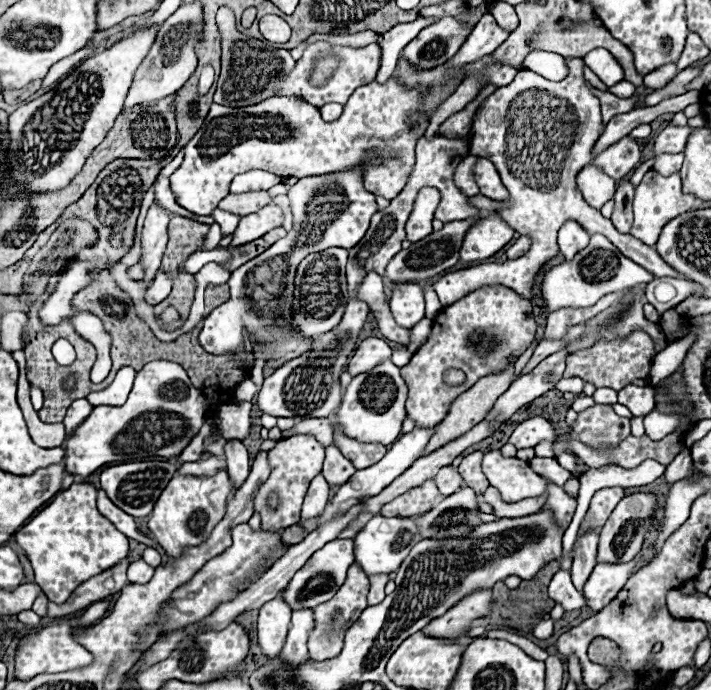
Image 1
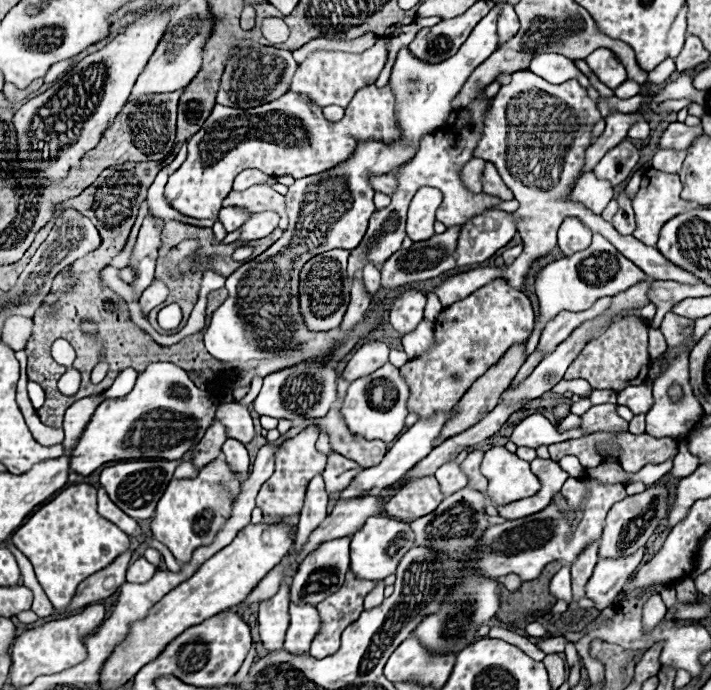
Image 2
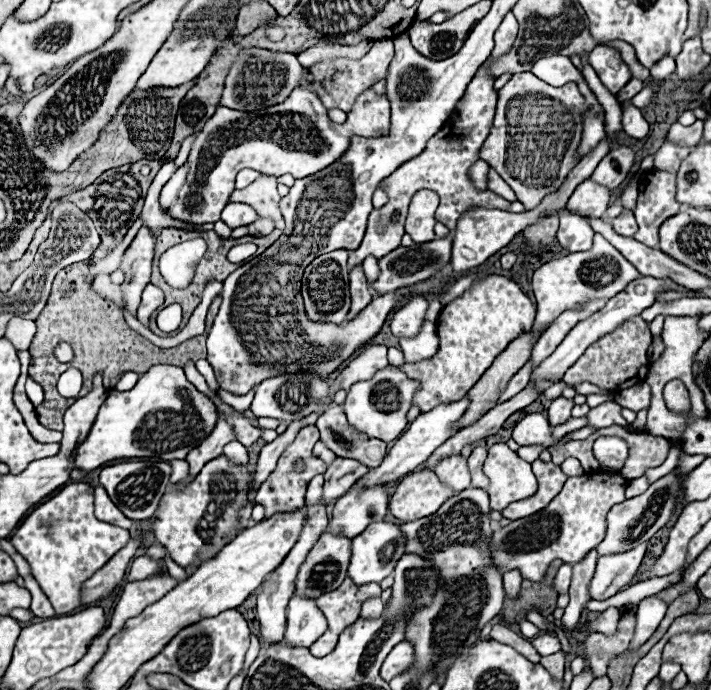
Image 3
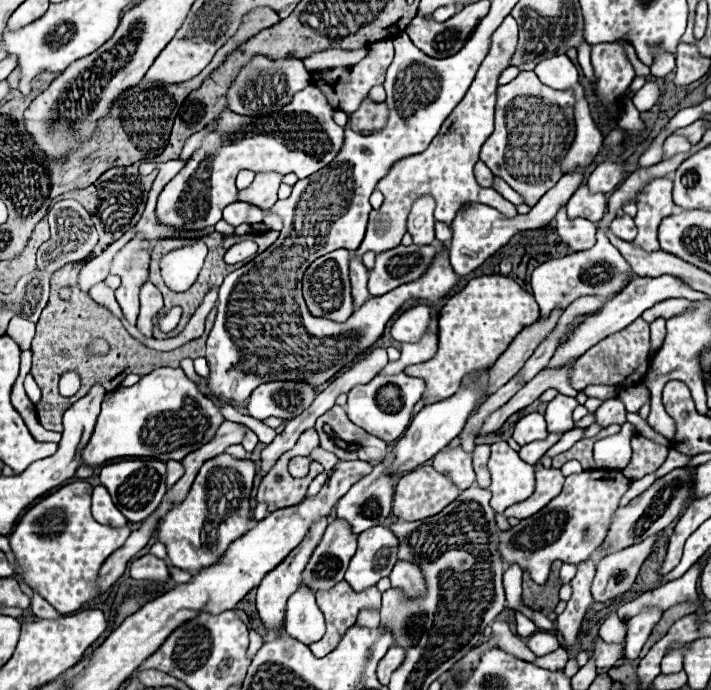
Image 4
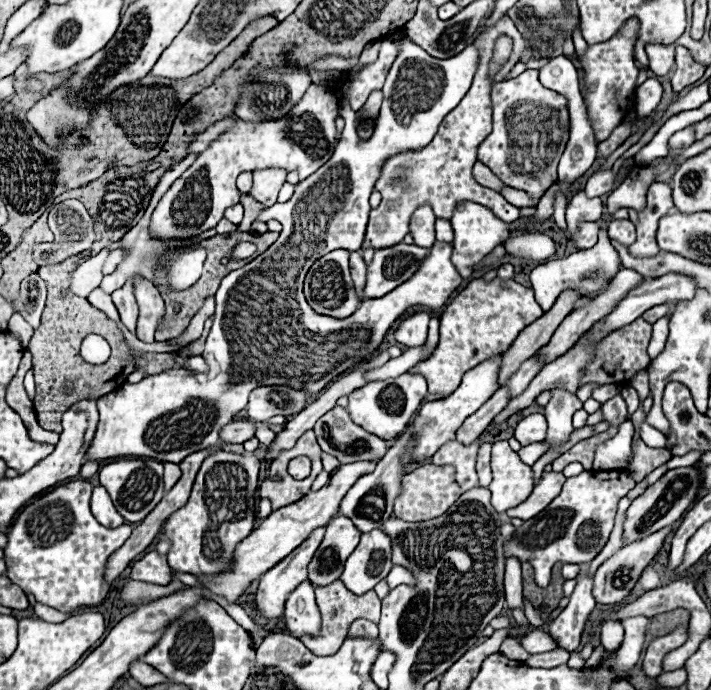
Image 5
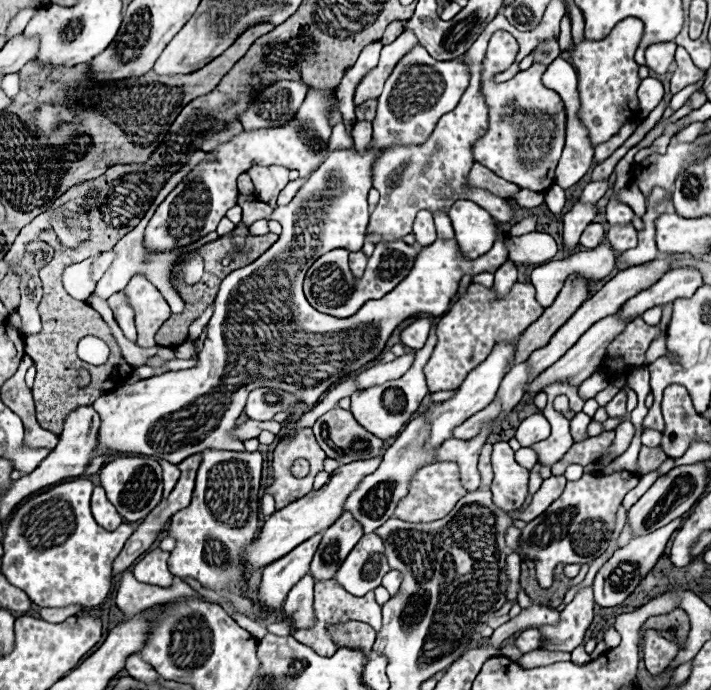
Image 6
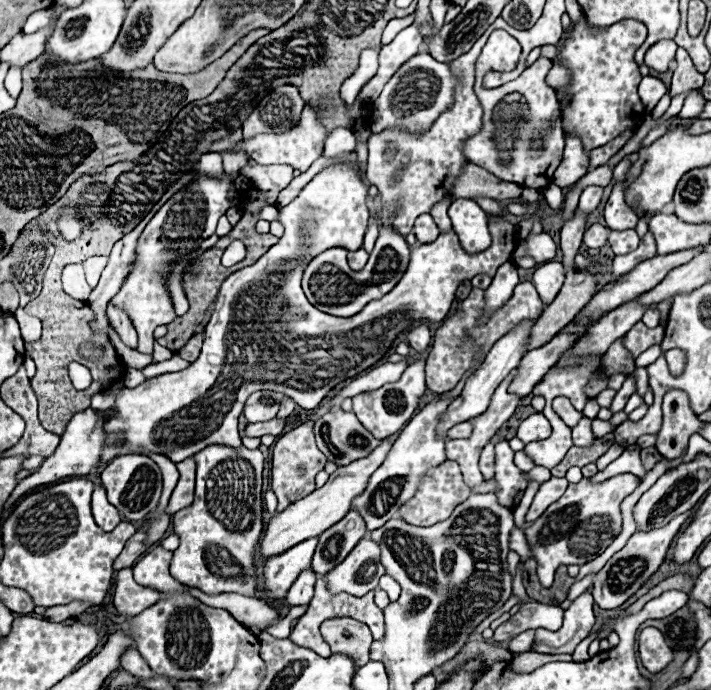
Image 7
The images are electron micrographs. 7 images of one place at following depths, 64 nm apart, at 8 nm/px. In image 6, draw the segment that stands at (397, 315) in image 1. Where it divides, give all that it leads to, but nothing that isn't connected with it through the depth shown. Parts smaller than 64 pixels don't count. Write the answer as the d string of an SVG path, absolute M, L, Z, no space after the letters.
M418 318L406 330L402 330L400 338L402 338L404 346L408 346L412 350L420 350L426 344L428 332L430 332L430 320L428 318Z

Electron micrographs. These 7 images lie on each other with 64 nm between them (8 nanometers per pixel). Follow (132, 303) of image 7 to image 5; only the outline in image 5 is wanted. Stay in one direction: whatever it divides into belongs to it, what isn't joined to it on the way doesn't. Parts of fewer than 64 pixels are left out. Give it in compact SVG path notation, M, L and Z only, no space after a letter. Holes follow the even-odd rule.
M312 84L296 108L272 122L248 124L236 118L236 126L214 140L198 160L170 186L164 198L158 202L152 220L150 234L156 240L170 242L182 238L194 238L222 220L224 210L238 204L240 192L236 188L236 176L240 172L254 171L254 168L284 168L288 172L296 170L300 178L308 178L316 168L328 162L336 148L336 102L328 88ZM144 278L134 280L134 296L136 296L138 310L140 310L136 336L142 342L152 342L154 332L166 314L166 304L160 292L156 290L156 286Z

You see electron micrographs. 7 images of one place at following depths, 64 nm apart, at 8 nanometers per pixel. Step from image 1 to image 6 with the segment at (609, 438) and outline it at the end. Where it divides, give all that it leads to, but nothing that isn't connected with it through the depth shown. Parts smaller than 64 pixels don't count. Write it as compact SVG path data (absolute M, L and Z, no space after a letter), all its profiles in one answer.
M620 390L608 404L606 404L608 416L616 418L616 416L624 416L626 414L626 390Z

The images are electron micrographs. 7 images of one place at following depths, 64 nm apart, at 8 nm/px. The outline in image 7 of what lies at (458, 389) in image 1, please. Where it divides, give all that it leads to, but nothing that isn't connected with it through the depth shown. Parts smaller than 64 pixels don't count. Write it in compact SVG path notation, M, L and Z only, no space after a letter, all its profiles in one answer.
M520 282L516 286L512 298L508 300L508 304L504 304L504 308L494 312L492 318L488 318L484 324L478 324L478 320L482 316L482 308L484 308L484 292L478 288L472 288L470 296L460 302L460 312L456 312L456 316L446 318L440 324L440 328L436 330L430 354L426 358L426 386L432 392L444 394L444 392L452 390L460 382L464 372L474 364L476 354L480 350L486 354L488 348L492 348L492 344L496 340L500 340L500 336L508 334L516 324L520 324L520 320L538 318L540 312L544 310L544 304L532 282Z

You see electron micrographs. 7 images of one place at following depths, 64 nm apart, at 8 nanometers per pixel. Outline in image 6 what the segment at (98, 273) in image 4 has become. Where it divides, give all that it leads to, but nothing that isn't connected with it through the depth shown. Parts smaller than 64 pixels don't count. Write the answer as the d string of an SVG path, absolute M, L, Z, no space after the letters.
M84 260L84 262L72 264L64 270L64 276L62 276L64 290L76 300L88 300L88 296L94 292L96 282L90 280L90 264L92 264L92 260Z

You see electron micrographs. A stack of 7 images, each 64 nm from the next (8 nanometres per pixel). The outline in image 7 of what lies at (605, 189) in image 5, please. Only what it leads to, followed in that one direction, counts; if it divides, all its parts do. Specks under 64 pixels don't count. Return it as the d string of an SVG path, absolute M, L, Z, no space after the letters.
M588 186L588 188L582 192L582 196L580 196L580 204L578 204L580 212L592 214L592 212L598 208L598 204L600 204L602 190L604 190L604 188L600 188L600 186Z

